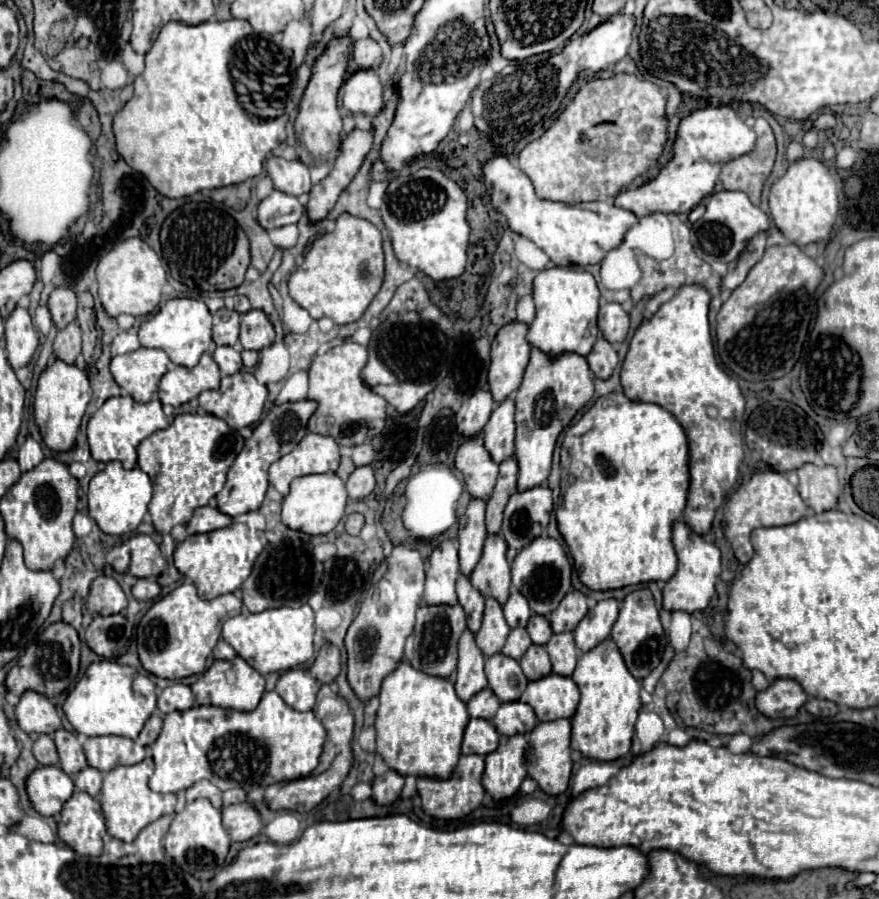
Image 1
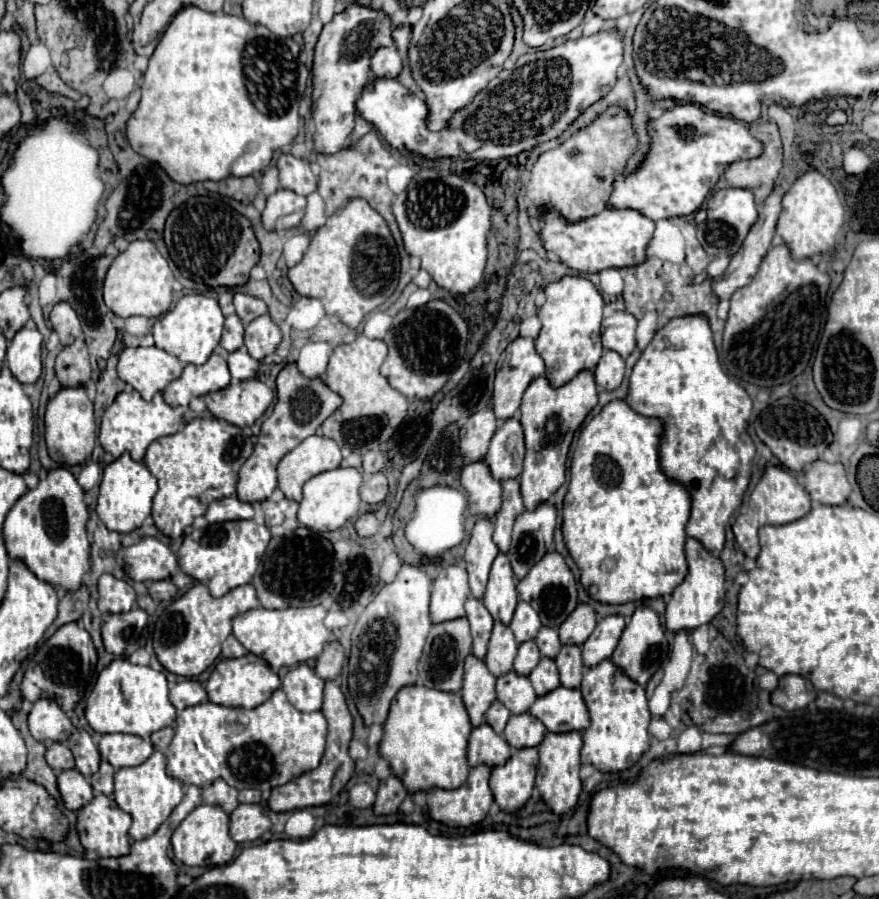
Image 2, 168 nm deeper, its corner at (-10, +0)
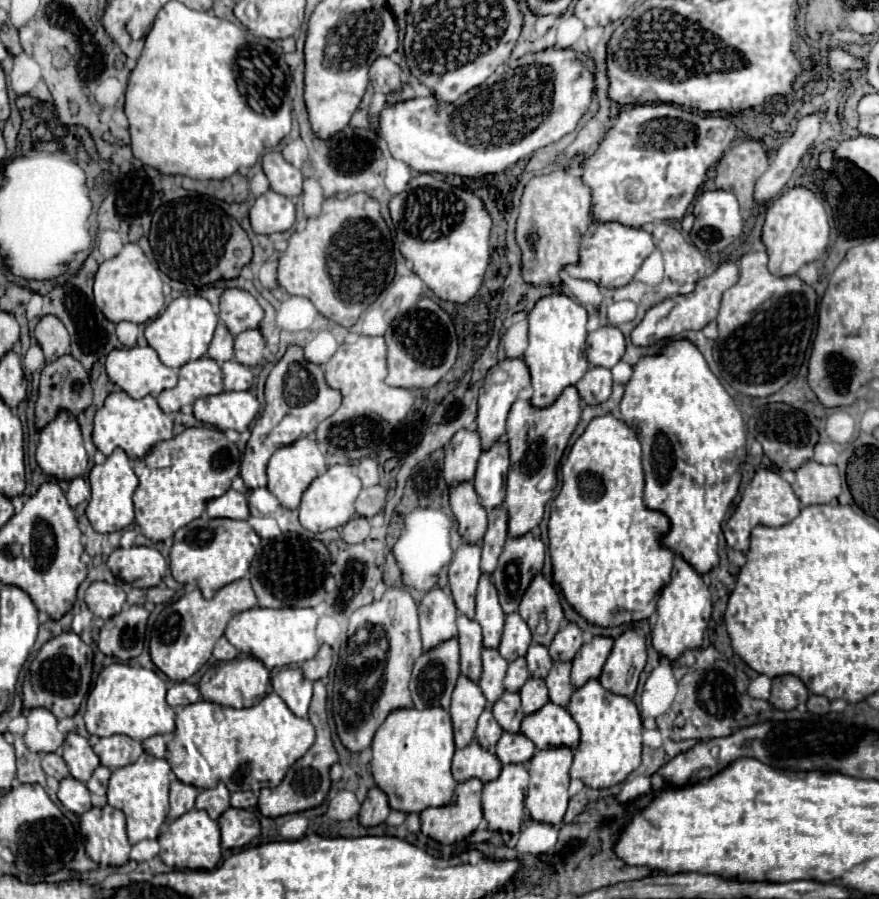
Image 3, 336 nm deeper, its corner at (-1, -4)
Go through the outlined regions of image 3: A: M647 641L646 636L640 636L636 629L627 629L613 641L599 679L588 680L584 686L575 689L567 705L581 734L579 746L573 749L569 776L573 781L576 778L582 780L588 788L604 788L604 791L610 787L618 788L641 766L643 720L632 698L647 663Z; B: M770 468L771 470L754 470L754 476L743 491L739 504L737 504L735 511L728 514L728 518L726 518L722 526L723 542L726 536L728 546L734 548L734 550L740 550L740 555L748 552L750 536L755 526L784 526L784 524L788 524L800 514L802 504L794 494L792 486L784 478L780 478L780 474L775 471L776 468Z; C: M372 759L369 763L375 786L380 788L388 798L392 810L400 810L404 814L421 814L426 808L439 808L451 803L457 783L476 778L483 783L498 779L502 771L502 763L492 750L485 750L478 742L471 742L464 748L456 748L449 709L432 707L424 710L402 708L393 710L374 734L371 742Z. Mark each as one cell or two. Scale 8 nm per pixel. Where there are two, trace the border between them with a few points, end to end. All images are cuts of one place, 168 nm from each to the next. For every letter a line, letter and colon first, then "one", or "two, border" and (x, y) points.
A: two, border (599, 679), (599, 682), (609, 691), (614, 694), (625, 695), (631, 699)
B: one
C: two, border (457, 749), (453, 753), (450, 762), (451, 775), (456, 783)

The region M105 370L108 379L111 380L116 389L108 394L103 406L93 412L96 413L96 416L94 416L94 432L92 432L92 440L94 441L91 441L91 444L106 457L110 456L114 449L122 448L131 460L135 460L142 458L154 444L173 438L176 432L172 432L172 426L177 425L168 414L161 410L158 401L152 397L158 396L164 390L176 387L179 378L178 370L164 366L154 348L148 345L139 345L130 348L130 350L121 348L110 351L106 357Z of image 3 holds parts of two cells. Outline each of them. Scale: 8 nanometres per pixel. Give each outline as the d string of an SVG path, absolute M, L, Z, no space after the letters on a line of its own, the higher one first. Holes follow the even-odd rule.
M148 345L110 351L106 357L105 370L114 388L123 390L135 399L147 395L155 397L164 390L175 388L179 378L178 370L164 366L154 348Z
M121 389L111 391L103 406L93 412L96 416L92 432L94 441L91 441L91 444L106 457L110 456L114 449L122 448L131 460L135 460L142 458L154 444L173 438L176 432L172 432L172 426L177 425L152 397L147 395L135 399Z

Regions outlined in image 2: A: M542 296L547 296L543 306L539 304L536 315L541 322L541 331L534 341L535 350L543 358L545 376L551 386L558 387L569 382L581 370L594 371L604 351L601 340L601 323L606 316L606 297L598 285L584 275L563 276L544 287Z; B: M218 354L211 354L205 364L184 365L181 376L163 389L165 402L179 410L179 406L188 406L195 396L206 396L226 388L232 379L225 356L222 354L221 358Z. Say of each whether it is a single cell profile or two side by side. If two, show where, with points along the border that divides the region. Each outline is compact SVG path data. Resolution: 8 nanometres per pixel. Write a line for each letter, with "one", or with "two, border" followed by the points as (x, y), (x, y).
A: one
B: one

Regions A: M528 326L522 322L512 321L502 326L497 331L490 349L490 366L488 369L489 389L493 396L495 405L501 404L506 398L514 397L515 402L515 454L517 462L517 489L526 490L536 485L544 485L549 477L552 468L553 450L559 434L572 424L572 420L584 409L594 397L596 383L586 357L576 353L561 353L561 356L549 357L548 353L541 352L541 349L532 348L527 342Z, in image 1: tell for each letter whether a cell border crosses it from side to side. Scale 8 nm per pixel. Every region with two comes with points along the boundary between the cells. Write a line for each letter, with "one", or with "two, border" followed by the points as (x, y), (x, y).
A: two, border (532, 348), (521, 381), (513, 395)

